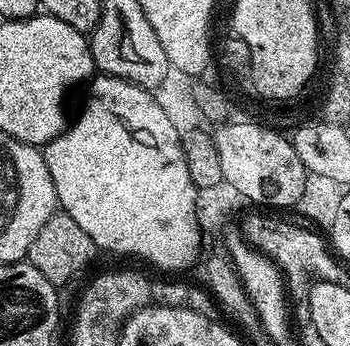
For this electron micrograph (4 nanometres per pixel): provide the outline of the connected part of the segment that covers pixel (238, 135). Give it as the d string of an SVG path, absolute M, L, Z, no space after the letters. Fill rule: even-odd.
M224 125L220 126L213 135L216 151L220 151L220 167L222 180L236 187L247 202L255 201L258 205L292 205L297 206L305 191L308 180L308 170L296 155L291 138L281 138L274 133L266 133L266 129L254 129L254 125Z

